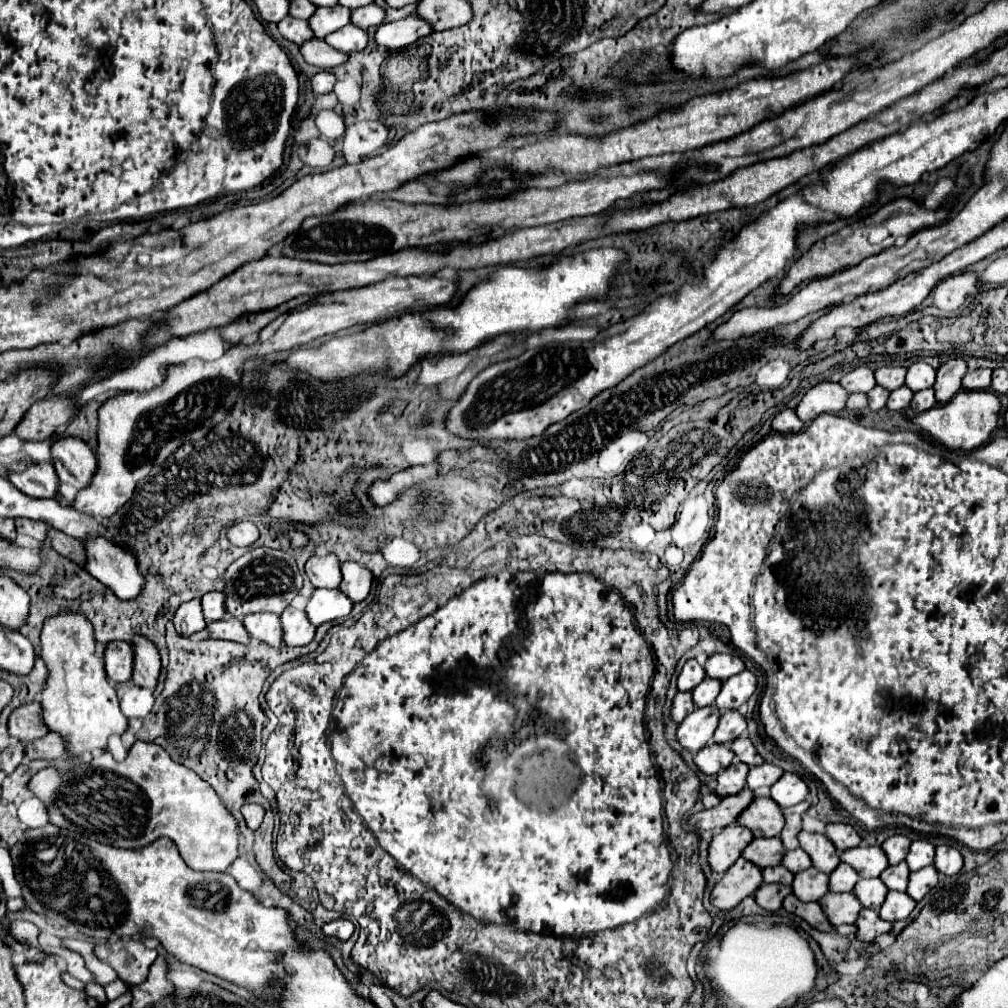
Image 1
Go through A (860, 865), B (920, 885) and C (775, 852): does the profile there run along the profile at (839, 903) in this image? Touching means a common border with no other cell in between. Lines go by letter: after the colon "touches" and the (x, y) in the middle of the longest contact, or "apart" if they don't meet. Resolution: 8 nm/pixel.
A: apart
B: apart
C: apart

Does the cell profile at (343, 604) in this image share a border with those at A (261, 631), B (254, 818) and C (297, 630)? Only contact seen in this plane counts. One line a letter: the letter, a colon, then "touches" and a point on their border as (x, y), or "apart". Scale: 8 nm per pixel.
A: apart
B: apart
C: touches (308, 620)

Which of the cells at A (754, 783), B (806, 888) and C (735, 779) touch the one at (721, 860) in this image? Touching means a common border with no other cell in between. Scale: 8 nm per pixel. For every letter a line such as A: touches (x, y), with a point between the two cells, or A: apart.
A: apart
B: apart
C: apart

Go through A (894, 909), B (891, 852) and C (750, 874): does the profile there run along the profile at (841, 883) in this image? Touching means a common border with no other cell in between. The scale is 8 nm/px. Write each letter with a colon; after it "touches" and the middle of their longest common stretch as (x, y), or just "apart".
A: apart
B: apart
C: apart

